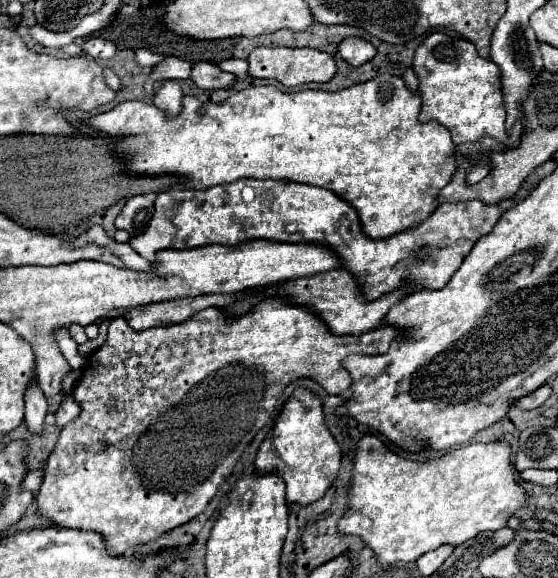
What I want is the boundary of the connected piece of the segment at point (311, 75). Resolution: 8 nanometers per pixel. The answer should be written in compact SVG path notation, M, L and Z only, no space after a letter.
M257 47L247 57L249 75L255 79L275 79L285 87L297 87L303 83L327 83L335 77L335 59L319 49L311 47Z

